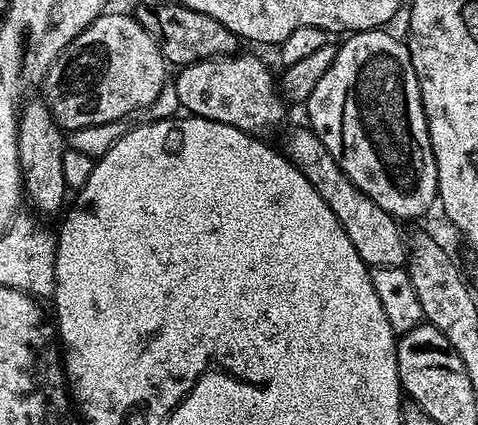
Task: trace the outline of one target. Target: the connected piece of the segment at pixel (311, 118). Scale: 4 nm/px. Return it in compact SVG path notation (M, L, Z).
M388 29L357 31L349 34L345 39L348 40L337 46L336 56L330 69L326 69L326 73L322 73L322 81L318 81L318 85L314 85L314 93L310 93L310 97L306 100L306 108L308 107L307 126L311 127L312 132L320 138L322 145L326 145L330 157L334 157L334 161L338 161L342 173L346 173L346 177L350 177L350 181L354 181L358 190L366 193L366 197L370 197L370 201L374 201L374 205L386 209L386 213L390 213L397 221L416 219L419 215L426 214L431 209L432 203L434 207L438 199L438 192L436 189L436 158L432 152L428 122L424 116L424 106L420 100L420 90L418 89L418 77L414 73L414 65L410 61L408 44L403 38L395 39L388 32Z

